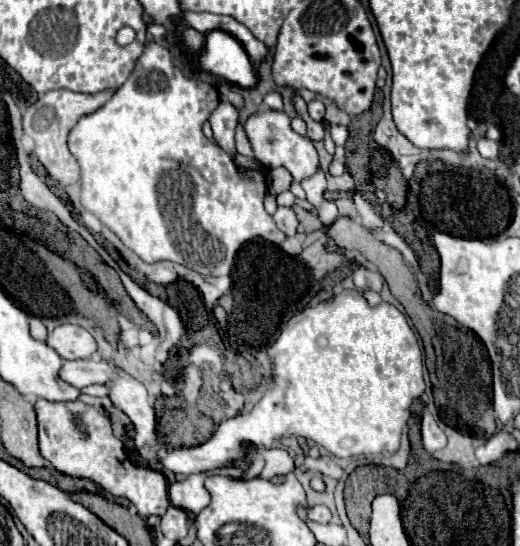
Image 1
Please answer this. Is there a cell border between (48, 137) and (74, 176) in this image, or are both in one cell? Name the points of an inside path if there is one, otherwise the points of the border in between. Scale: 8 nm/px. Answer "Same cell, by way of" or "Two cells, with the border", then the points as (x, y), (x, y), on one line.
Same cell, by way of (56, 159)

